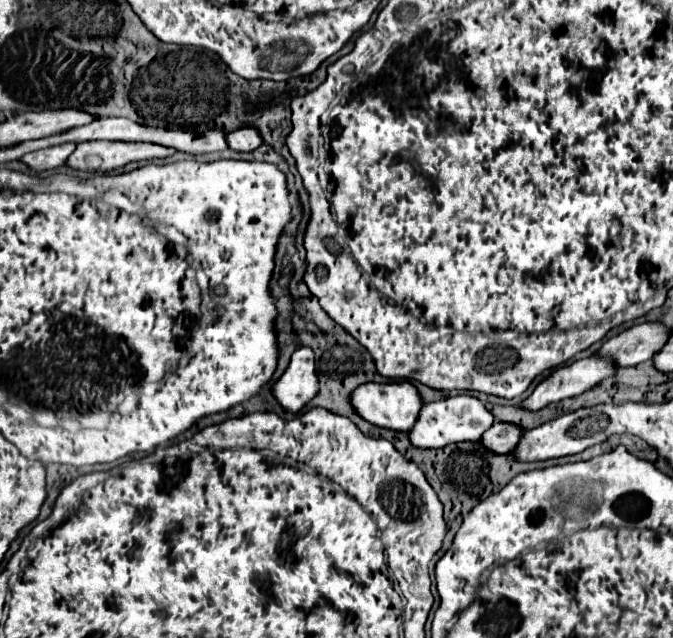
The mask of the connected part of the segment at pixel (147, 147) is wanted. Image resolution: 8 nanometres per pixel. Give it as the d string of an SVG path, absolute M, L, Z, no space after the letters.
M92 141L80 143L76 151L70 155L68 165L80 171L112 171L132 161L148 161L148 159L164 159L174 155L176 149L168 149L158 143L108 143L108 141Z

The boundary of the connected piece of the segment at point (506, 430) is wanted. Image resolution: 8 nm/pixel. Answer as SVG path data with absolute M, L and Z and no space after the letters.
M494 423L482 435L482 443L494 453L510 453L520 441L520 435L524 435L524 431L520 431L520 427L512 427L512 423Z

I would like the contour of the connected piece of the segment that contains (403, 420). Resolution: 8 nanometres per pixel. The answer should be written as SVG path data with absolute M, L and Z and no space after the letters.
M388 381L388 383L364 383L352 393L354 409L370 423L394 431L410 431L416 423L424 405L418 389L410 381Z

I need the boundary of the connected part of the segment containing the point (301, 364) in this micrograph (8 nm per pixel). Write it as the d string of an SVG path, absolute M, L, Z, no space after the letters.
M300 345L286 373L274 385L274 397L286 411L300 411L316 393L318 393L318 377L314 367L314 351L310 347Z

